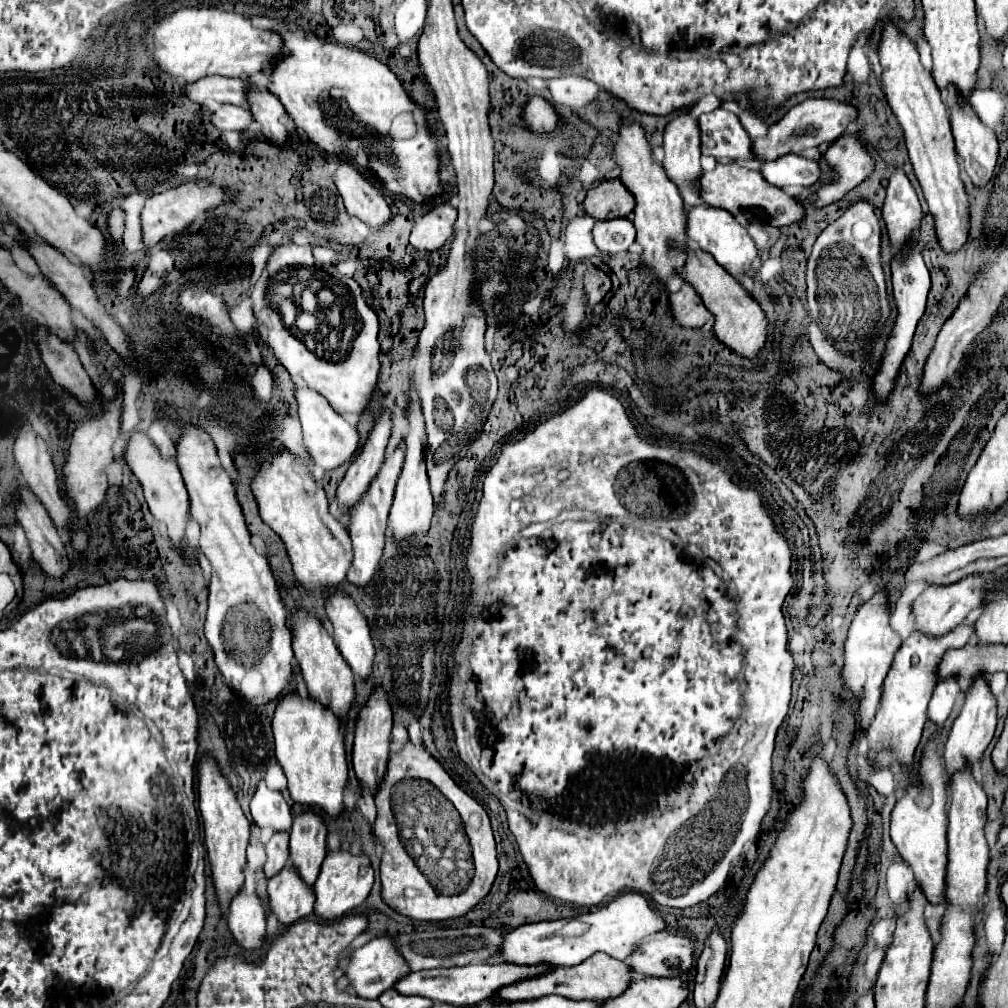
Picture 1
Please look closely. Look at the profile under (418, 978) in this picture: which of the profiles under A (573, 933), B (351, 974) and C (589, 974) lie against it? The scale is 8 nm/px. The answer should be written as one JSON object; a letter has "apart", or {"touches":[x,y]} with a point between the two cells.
{"A":{"touches":[522,966]},"B":{"touches":[400,977]},"C":{"touches":[518,980]}}

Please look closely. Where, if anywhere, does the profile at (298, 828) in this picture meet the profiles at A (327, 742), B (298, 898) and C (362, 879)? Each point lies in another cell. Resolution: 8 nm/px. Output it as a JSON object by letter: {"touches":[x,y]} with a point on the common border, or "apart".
{"A":{"touches":[319,812]},"B":{"touches":[299,876]},"C":{"touches":[320,870]}}

